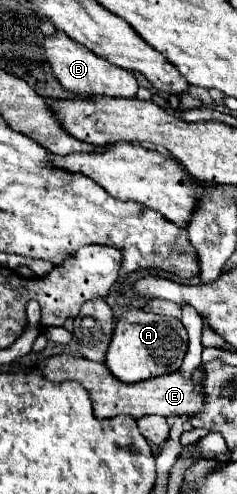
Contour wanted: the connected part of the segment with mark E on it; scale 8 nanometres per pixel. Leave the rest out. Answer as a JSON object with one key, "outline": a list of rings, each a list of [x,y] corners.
{"outline":[[[54,355],[50,359],[44,359],[38,363],[42,369],[42,375],[50,381],[78,381],[90,391],[90,397],[94,401],[94,415],[98,419],[116,417],[116,415],[130,415],[134,419],[144,415],[160,415],[160,417],[192,417],[204,411],[204,379],[194,381],[194,377],[186,377],[182,371],[174,371],[170,375],[152,377],[142,383],[122,383],[118,381],[110,369],[104,363],[88,361],[84,357],[76,355]]]}

